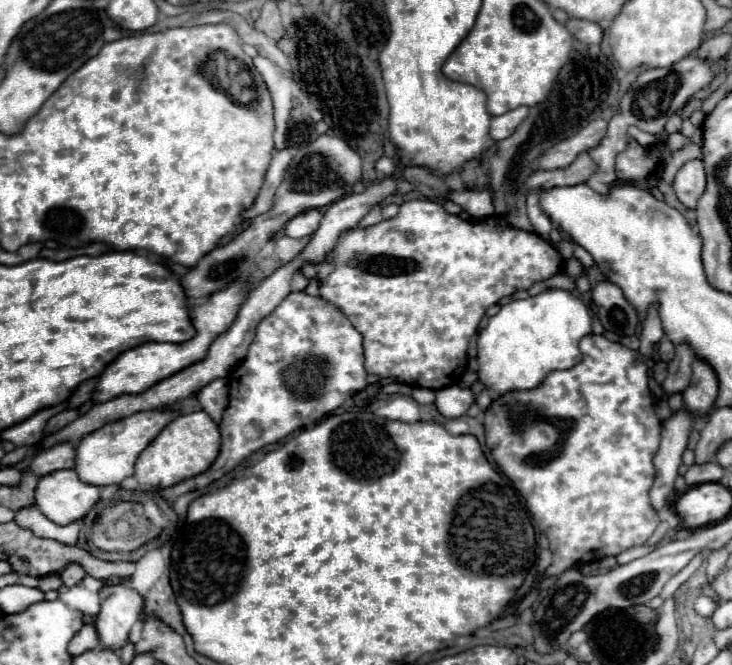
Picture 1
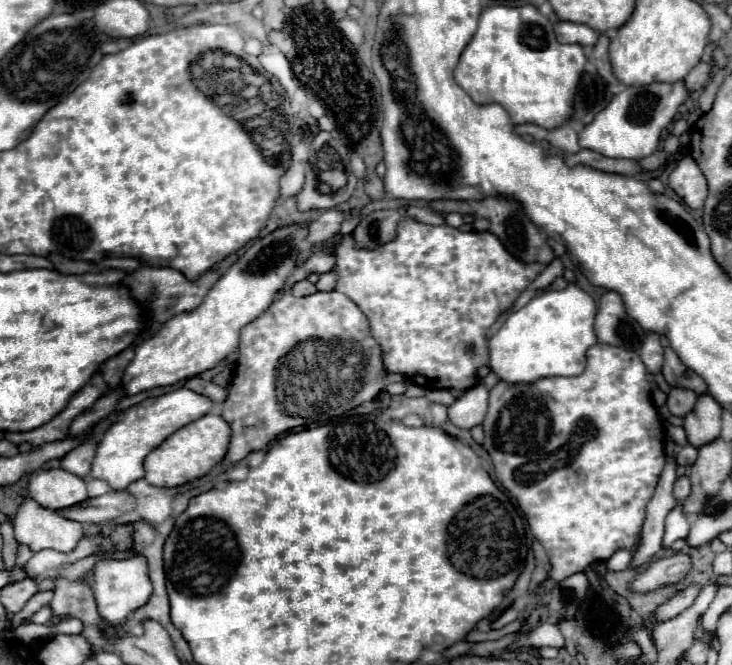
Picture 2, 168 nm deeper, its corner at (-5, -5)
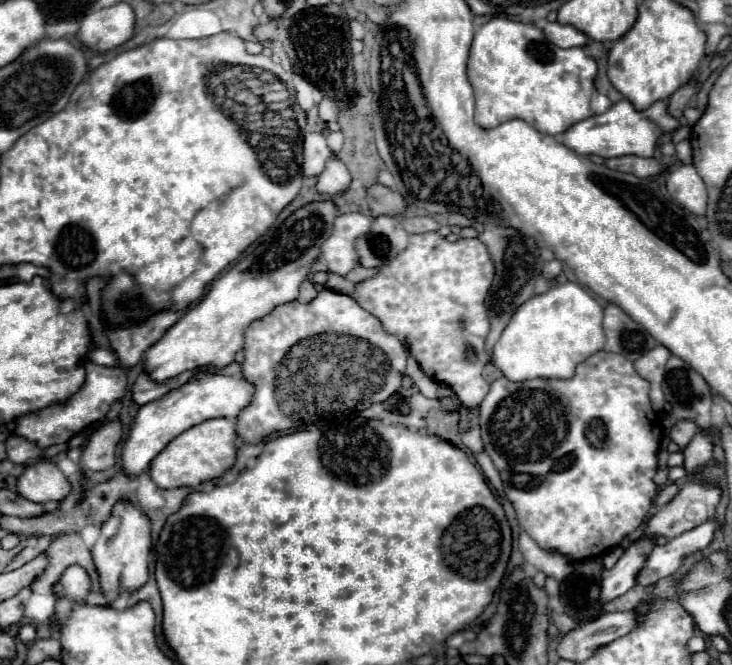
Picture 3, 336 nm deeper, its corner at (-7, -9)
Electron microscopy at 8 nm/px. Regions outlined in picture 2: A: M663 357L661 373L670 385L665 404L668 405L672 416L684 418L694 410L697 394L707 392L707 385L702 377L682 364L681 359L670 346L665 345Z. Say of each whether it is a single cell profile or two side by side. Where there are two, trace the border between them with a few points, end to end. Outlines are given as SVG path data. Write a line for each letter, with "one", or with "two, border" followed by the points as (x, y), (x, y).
A: two, border (670, 386), (675, 385), (691, 389), (696, 394)

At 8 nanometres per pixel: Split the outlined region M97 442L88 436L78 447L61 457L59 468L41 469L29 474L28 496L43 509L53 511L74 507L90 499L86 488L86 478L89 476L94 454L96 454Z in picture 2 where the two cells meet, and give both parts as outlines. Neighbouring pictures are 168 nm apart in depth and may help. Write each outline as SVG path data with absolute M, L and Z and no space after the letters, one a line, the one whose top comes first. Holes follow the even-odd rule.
M88 436L78 447L61 457L59 468L86 479L90 473L94 454L96 454L97 442Z
M62 468L39 470L29 474L29 497L43 509L58 511L90 499L86 479Z

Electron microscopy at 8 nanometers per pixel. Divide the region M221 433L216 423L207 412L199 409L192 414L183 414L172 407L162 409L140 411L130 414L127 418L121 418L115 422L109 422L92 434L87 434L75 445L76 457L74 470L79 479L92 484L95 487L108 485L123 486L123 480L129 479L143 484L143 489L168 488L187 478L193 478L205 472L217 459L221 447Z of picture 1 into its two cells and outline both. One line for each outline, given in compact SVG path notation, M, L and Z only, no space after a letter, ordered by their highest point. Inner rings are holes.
M172 407L140 411L115 422L109 422L92 434L87 434L75 445L74 470L79 479L95 487L108 485L123 486L123 480L134 477L134 464L141 451L161 433L161 430L179 416L180 411Z
M199 409L192 414L179 413L167 424L145 450L137 457L134 464L133 481L143 484L143 489L168 488L187 478L193 478L205 472L217 459L221 447L221 433L216 423L207 412Z

